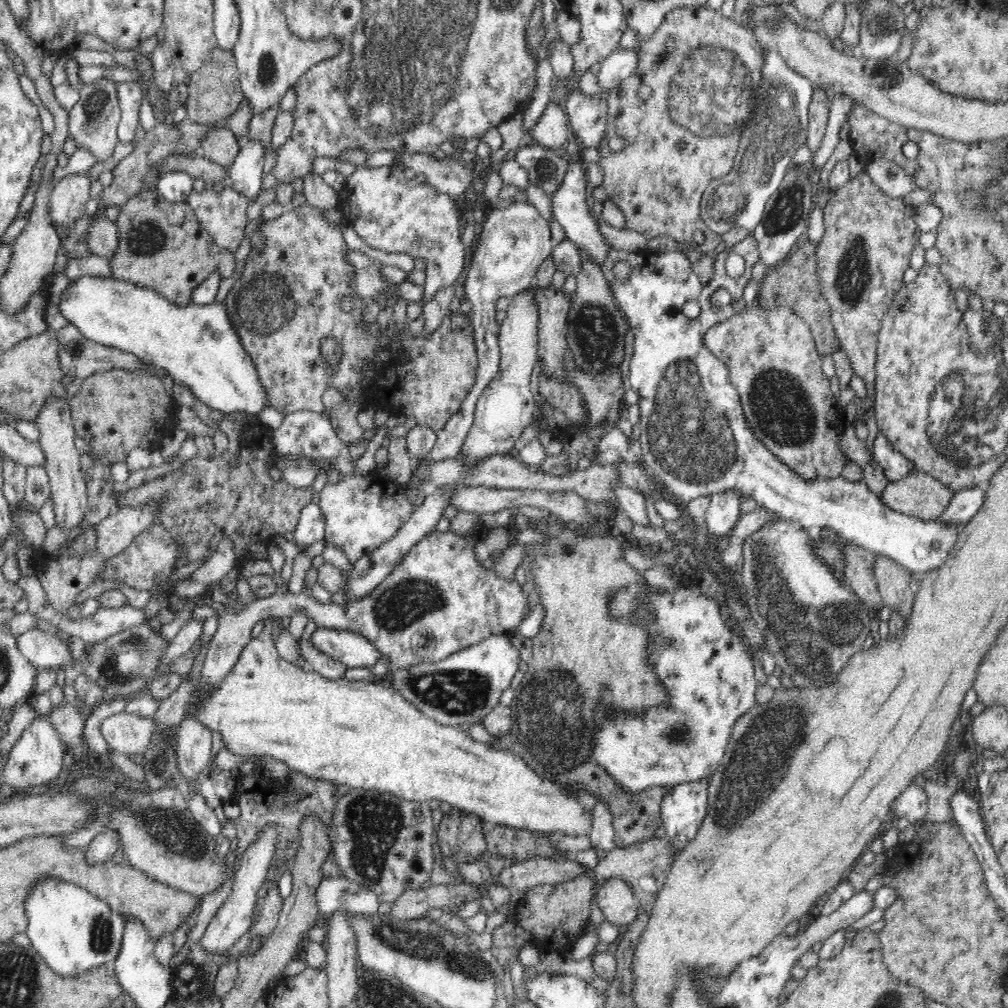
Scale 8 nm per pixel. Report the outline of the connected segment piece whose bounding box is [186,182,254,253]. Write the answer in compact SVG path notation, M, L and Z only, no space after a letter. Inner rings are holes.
M226 182L226 186L220 193L213 190L203 189L201 192L192 191L187 198L187 205L192 208L196 218L203 224L208 234L214 238L216 245L220 249L228 249L234 253L242 240L244 240L244 229L248 224L246 208L252 204L247 196L236 192L232 186Z

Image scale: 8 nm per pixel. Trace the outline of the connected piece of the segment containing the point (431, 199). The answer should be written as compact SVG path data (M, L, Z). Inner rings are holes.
M380 166L378 168L358 168L346 182L339 193L340 206L345 208L346 217L350 217L352 228L356 234L372 248L384 252L402 252L412 258L422 258L426 261L426 275L422 302L425 304L442 288L452 286L464 270L464 245L460 239L462 227L461 206L457 199L440 192L428 182L418 184L407 170L402 167Z

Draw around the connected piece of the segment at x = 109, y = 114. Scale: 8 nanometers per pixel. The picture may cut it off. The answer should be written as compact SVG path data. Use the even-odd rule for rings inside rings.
M97 77L96 81L86 83L79 90L79 99L69 110L69 135L77 147L88 149L97 162L110 160L117 140L117 128L121 119L120 99L118 99L117 83L110 77Z

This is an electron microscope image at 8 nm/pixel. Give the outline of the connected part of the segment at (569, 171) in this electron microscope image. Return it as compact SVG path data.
M572 159L566 168L564 180L560 182L560 188L556 188L556 192L550 196L550 206L552 206L552 215L562 225L566 238L574 241L585 252L589 262L601 266L612 248L600 233L598 219L592 217L590 213L590 189L583 163L580 160Z

